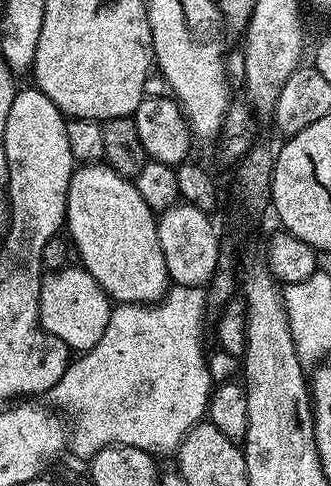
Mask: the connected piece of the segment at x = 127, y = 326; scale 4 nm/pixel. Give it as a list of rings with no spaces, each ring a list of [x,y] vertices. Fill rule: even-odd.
[[[175,285],[158,303],[124,303],[112,310],[101,341],[93,349],[72,358],[61,381],[49,393],[50,398],[55,398],[56,408],[64,412],[79,411],[79,439],[70,440],[70,454],[87,461],[106,447],[178,452],[185,436],[204,422],[213,390],[207,355],[203,351],[207,307],[209,295],[203,287]]]

